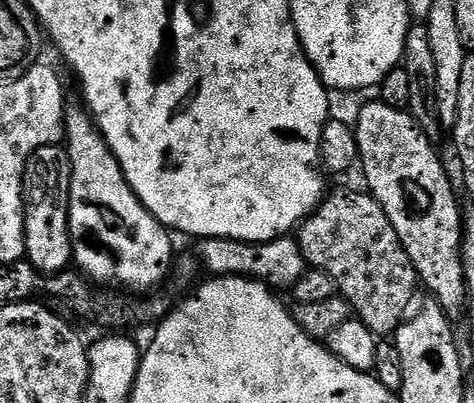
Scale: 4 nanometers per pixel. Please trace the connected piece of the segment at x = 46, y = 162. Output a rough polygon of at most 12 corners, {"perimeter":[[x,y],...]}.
{"perimeter":[[57,146],[26,163],[25,258],[43,276],[67,270],[67,212],[50,196]]}

